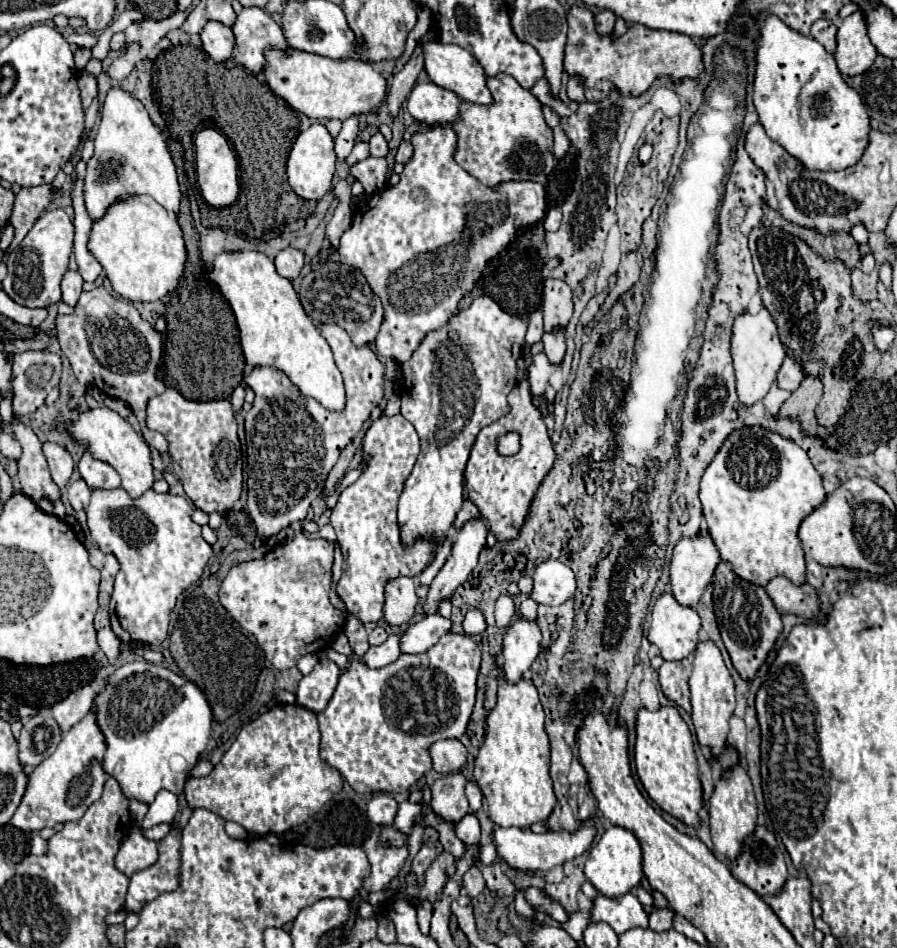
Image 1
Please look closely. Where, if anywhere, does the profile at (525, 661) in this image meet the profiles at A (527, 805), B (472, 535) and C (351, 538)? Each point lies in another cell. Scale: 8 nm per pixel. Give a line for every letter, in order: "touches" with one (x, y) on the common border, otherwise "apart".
A: touches (510, 682)
B: apart
C: apart

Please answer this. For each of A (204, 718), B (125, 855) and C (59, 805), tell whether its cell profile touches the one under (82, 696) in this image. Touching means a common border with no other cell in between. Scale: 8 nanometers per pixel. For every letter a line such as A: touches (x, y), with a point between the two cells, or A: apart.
A: touches (93, 701)
B: apart
C: touches (79, 721)

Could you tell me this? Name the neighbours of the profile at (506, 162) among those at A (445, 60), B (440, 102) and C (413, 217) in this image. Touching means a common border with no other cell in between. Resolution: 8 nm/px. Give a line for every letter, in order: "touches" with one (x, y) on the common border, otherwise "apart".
A: touches (481, 103)
B: touches (458, 113)
C: touches (477, 178)

